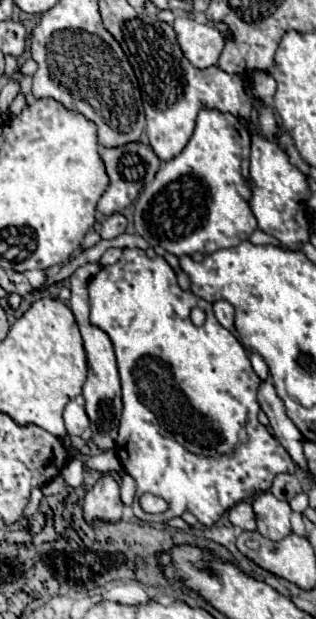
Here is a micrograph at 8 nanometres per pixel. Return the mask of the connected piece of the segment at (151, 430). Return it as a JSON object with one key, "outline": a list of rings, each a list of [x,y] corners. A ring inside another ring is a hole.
{"outline":[[[124,249],[124,255],[122,255],[122,259],[118,261],[118,263],[114,263],[114,265],[108,265],[108,267],[102,267],[102,271],[90,281],[90,285],[88,285],[88,291],[90,291],[90,323],[92,325],[96,325],[96,327],[100,327],[102,331],[106,331],[108,335],[110,335],[110,339],[112,339],[112,343],[114,343],[114,349],[116,349],[116,357],[118,357],[118,371],[120,371],[120,381],[121,381],[121,391],[122,391],[122,401],[124,401],[124,409],[122,409],[121,419],[120,419],[120,429],[118,429],[118,439],[116,439],[116,455],[118,455],[118,459],[120,459],[120,463],[122,463],[122,467],[124,467],[124,471],[126,473],[130,473],[134,479],[136,479],[136,483],[138,483],[138,489],[136,489],[136,497],[134,497],[134,503],[132,503],[132,511],[134,511],[134,515],[138,517],[138,519],[142,519],[142,521],[156,521],[156,523],[166,523],[168,519],[172,519],[172,517],[182,517],[182,513],[184,511],[190,511],[202,525],[206,525],[206,527],[210,527],[210,525],[214,525],[230,507],[234,507],[236,503],[240,503],[240,501],[244,501],[244,499],[252,499],[252,497],[256,497],[258,493],[262,493],[262,491],[266,491],[266,489],[270,489],[270,485],[272,485],[272,479],[278,475],[278,473],[294,473],[296,471],[296,465],[292,463],[292,459],[290,459],[290,455],[286,453],[286,449],[268,433],[268,429],[260,423],[260,421],[252,421],[252,425],[248,425],[248,413],[258,413],[260,411],[260,405],[258,405],[258,399],[256,399],[256,389],[258,389],[258,385],[260,385],[260,379],[258,379],[258,375],[254,373],[254,369],[252,369],[252,365],[250,365],[250,361],[248,361],[248,357],[244,355],[244,347],[240,345],[240,341],[228,331],[228,329],[224,329],[218,321],[216,321],[216,317],[212,317],[212,305],[208,303],[208,301],[204,301],[204,299],[200,299],[200,297],[196,297],[192,291],[182,291],[180,289],[180,285],[178,285],[178,281],[176,281],[176,273],[172,271],[172,267],[162,259],[162,257],[156,257],[156,259],[148,259],[146,257],[146,253],[142,251],[142,249]],[[194,307],[200,307],[200,309],[204,309],[204,313],[206,313],[206,321],[204,321],[204,325],[202,327],[194,327],[192,325],[192,321],[190,321],[190,311],[194,309]],[[246,425],[248,425],[248,437],[246,437],[246,441],[244,441],[244,445],[240,445],[240,437],[242,437],[242,429],[246,429]],[[144,493],[152,493],[152,495],[156,495],[156,497],[162,497],[166,503],[168,503],[168,509],[164,511],[164,513],[158,513],[158,515],[148,515],[148,513],[144,513],[142,511],[142,507],[140,507],[140,497],[144,495]]]}

